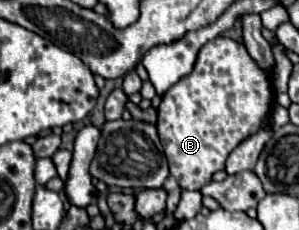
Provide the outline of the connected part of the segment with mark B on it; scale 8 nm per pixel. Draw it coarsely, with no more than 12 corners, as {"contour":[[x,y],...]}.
{"contour":[[219,36],[157,108],[169,172],[199,190],[275,94]]}

